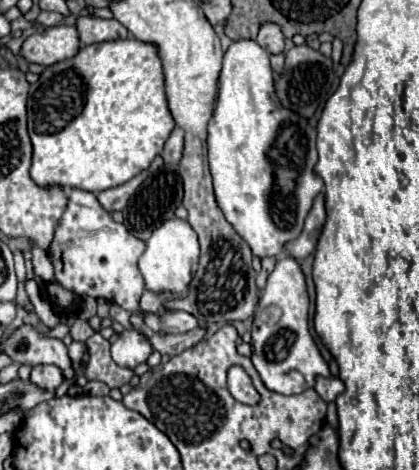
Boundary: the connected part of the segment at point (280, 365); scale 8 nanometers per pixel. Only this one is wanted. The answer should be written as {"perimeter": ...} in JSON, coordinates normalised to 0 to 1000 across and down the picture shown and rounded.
{"perimeter":[[[702,549],[663,553],[630,613],[630,630],[616,643],[601,689],[601,774],[625,800],[635,826],[663,838],[716,838],[745,826],[759,800],[792,800],[783,770],[768,762],[735,702],[735,647],[716,562]]]}

